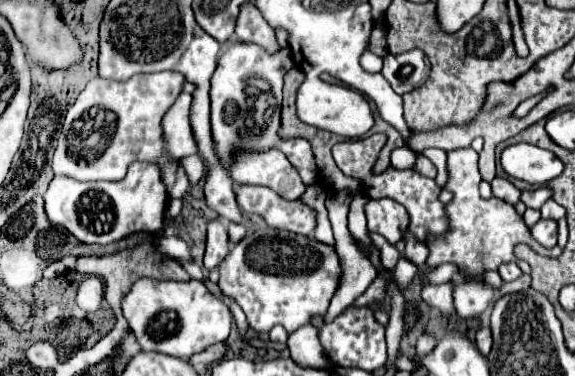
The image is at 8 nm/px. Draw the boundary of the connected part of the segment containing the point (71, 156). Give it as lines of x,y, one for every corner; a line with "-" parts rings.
176,71
134,75
124,83
102,77
92,79
76,103
68,107
64,123
56,133
54,175
66,175
76,181
118,181
126,175
130,163
146,161
160,165
162,181
172,199
184,197
190,179
182,163
170,157
162,133
162,117
182,93
184,83
186,77

